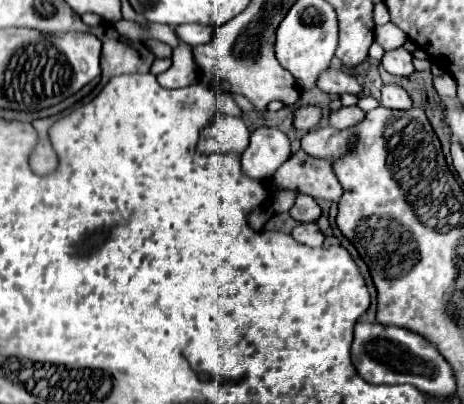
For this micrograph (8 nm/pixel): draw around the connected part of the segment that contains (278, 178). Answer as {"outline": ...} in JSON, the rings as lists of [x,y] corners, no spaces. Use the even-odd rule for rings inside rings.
{"outline":[[[303,150],[295,152],[271,178],[277,190],[297,190],[315,200],[339,202],[343,188],[335,178],[331,164],[307,156]]]}

